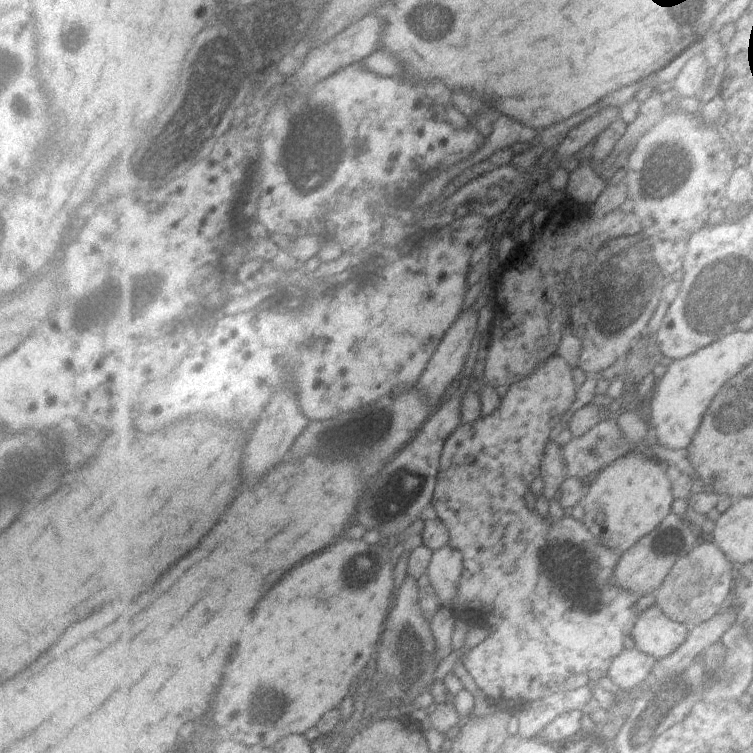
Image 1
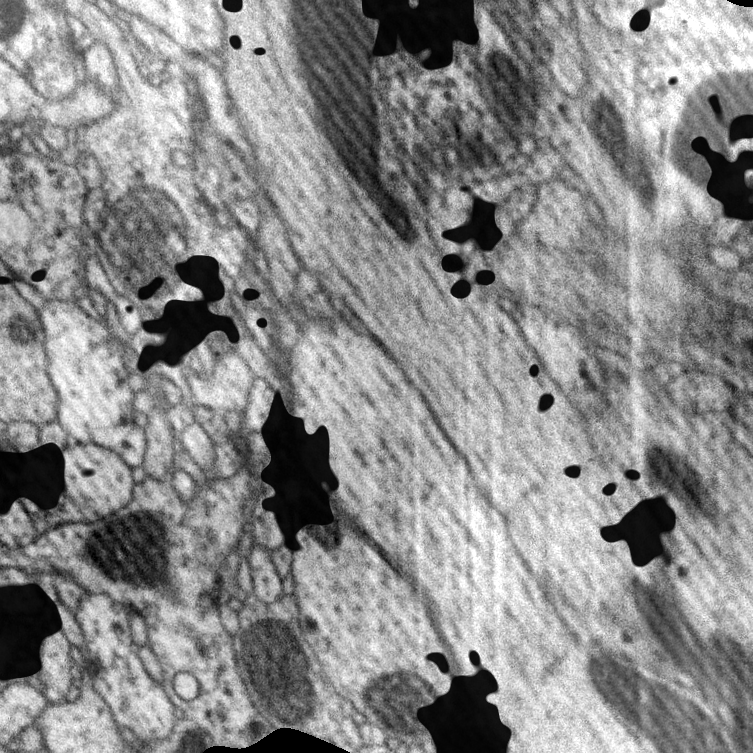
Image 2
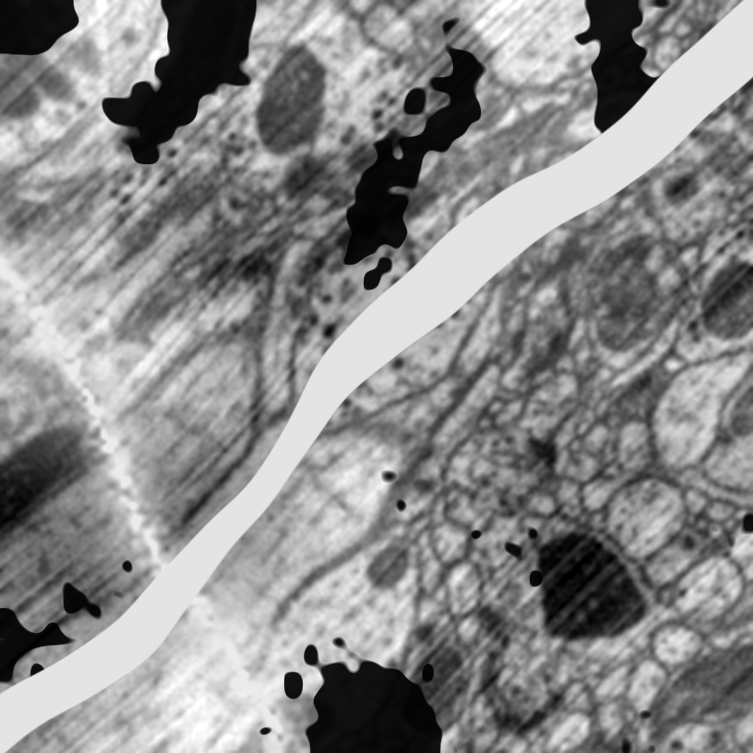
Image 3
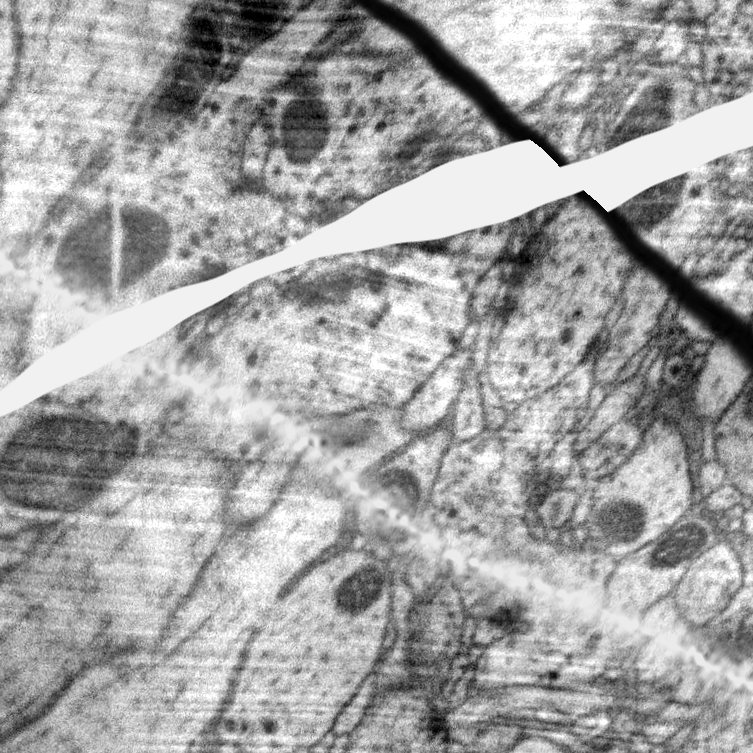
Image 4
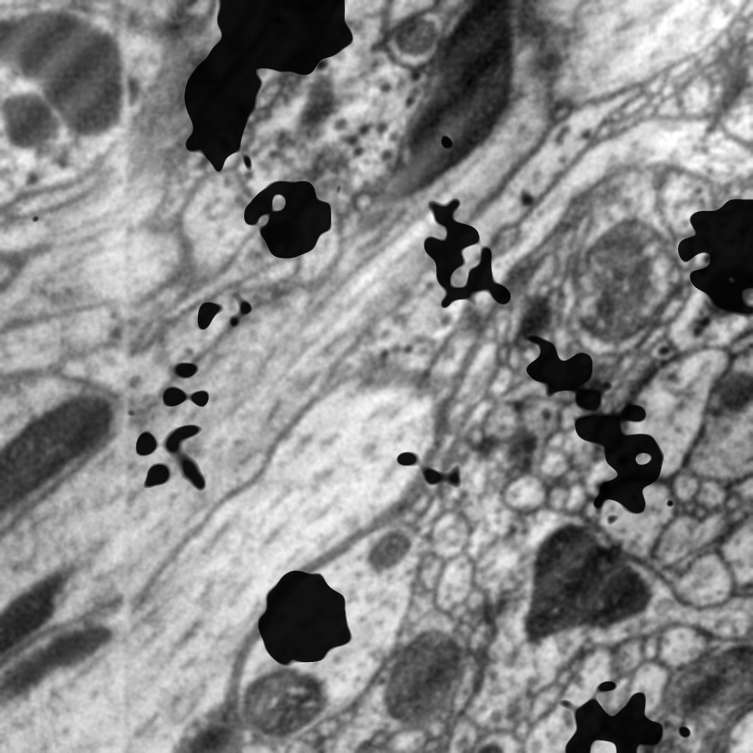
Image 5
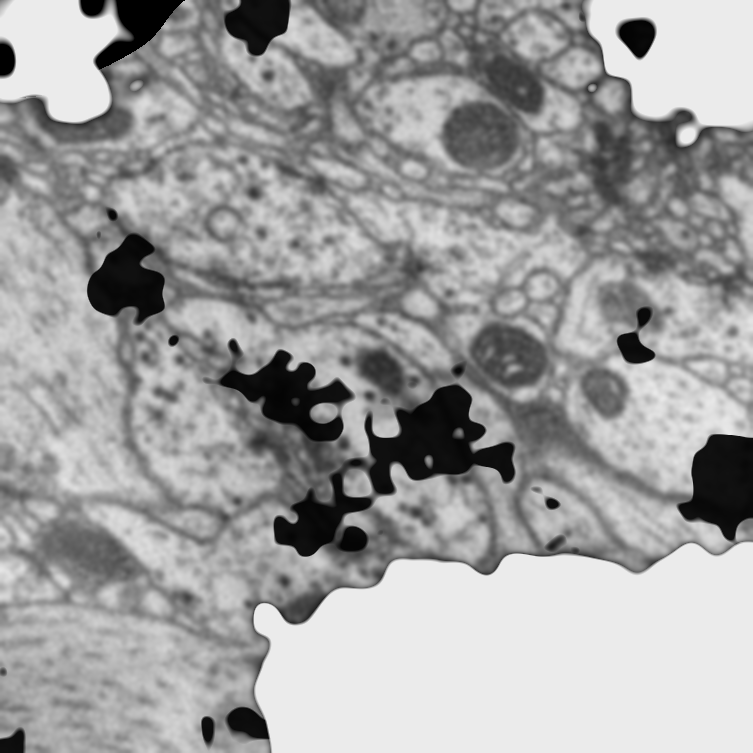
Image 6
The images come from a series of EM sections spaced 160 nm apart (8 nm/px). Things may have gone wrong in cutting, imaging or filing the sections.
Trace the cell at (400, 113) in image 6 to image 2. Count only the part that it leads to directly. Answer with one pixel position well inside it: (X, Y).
(95, 483)

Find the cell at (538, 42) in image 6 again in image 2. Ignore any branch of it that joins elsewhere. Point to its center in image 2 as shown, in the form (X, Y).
(11, 526)

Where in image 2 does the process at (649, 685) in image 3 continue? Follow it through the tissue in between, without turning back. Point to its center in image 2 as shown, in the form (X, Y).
(54, 668)

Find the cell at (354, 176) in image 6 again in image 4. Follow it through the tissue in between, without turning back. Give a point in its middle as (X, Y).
(649, 284)

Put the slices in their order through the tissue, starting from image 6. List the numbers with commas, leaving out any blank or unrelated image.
6, 4, 1, 3, 5, 2

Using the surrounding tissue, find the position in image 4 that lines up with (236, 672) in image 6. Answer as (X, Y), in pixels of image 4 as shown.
(101, 147)

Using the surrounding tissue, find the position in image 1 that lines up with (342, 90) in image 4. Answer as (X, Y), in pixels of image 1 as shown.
(348, 129)

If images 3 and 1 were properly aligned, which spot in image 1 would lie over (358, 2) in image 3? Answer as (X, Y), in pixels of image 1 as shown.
(381, 30)

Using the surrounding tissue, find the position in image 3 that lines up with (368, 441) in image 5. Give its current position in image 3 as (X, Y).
(376, 446)

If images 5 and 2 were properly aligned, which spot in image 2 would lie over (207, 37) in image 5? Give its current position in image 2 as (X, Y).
(598, 69)

